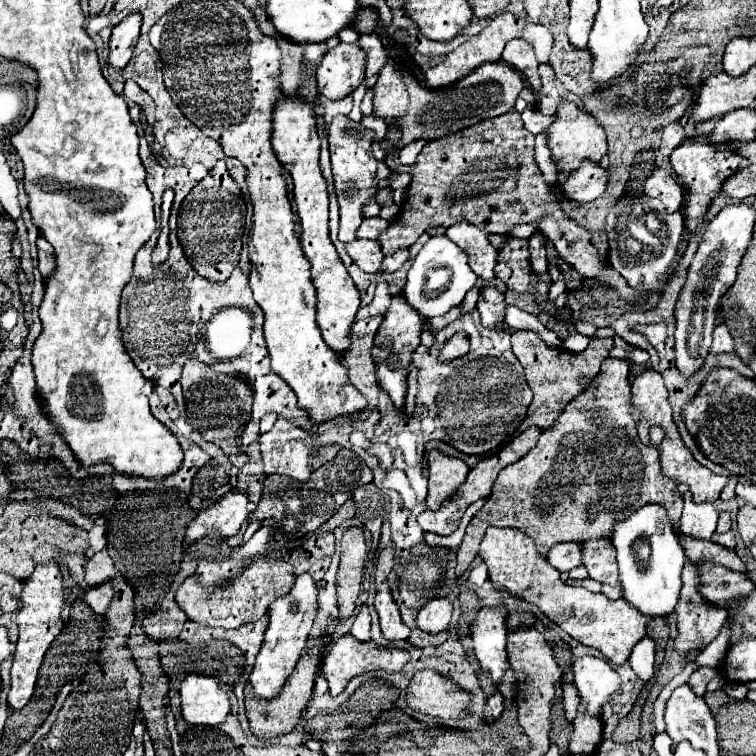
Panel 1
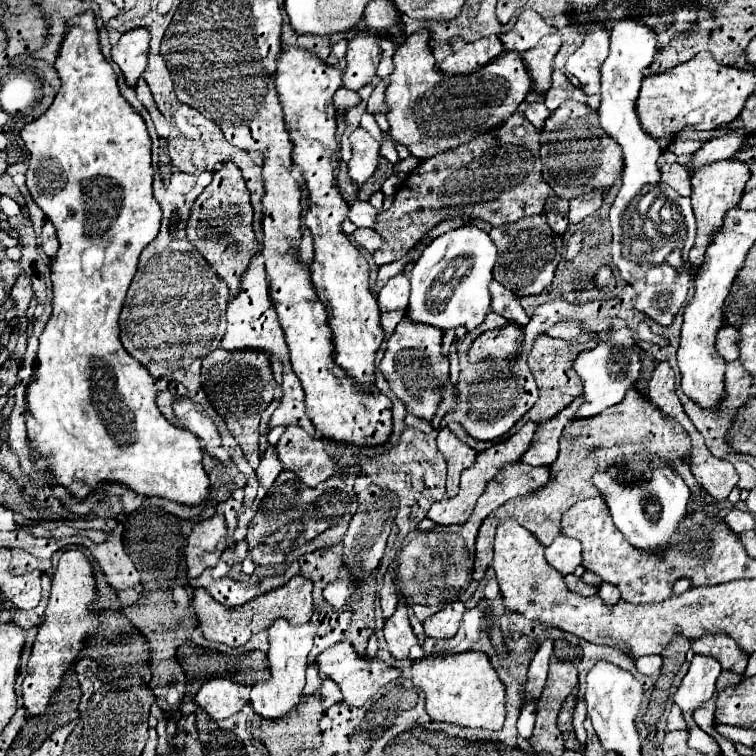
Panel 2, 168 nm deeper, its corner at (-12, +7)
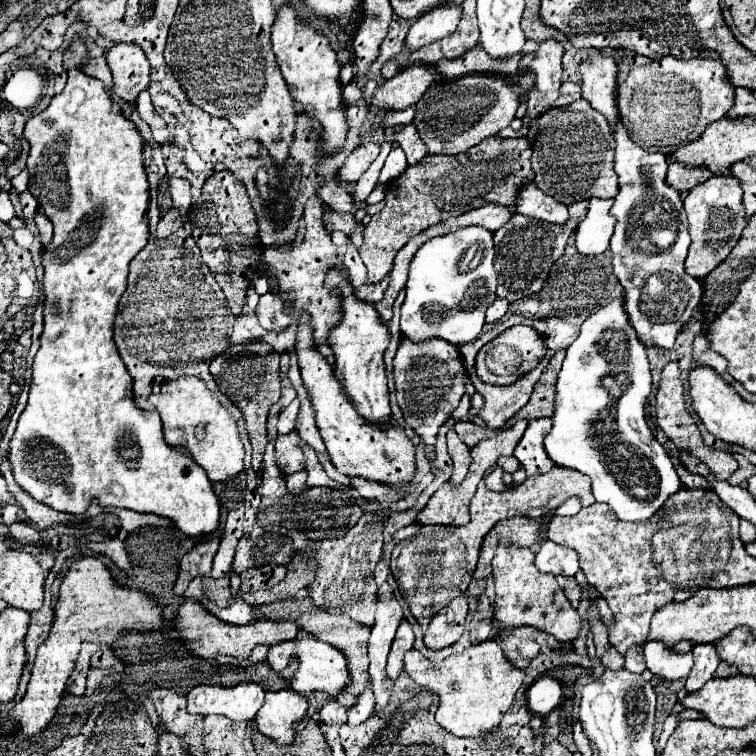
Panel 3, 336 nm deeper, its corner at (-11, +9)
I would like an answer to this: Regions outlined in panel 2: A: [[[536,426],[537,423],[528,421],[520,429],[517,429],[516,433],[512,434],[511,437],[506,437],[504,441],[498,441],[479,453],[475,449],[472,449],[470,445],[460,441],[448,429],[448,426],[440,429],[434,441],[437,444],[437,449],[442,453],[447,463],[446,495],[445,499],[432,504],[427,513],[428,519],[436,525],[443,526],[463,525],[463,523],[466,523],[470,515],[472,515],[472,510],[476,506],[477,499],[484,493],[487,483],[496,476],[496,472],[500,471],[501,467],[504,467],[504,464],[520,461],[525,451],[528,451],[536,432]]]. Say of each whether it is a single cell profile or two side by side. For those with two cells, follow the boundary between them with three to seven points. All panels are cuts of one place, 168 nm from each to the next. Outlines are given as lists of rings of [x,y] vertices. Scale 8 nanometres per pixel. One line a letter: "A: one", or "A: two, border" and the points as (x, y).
A: two, border (477, 453), (474, 462), (460, 474), (457, 493), (452, 497), (445, 498)

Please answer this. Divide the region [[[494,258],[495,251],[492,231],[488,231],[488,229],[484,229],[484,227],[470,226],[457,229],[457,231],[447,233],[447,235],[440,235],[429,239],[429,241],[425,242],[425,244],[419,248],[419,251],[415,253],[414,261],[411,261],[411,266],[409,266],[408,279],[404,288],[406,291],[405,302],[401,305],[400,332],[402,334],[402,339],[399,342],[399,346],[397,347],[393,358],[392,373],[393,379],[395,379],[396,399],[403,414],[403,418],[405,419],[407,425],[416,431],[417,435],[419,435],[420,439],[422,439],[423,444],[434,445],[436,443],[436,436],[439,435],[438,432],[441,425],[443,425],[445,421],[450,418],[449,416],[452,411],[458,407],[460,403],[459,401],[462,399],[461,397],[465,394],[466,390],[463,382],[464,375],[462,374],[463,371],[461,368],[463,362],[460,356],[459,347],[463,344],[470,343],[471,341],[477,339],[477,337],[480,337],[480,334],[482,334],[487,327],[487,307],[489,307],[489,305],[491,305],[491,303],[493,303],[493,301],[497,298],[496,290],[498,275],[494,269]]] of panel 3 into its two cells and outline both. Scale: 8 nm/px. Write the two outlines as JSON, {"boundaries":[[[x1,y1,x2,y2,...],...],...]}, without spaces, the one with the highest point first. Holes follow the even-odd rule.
{"boundaries":[[[470,226,457,229,447,235,429,239,415,253,411,261,404,290,405,302,401,305,400,332,411,341,440,338,460,347,480,337,487,327,487,307,497,298,498,275,494,269,494,241,492,231,484,227]],[[402,336,393,358,393,379,397,403,403,418,422,439,423,444,434,445,441,425,449,419,465,394,459,347,440,338,411,341]]]}

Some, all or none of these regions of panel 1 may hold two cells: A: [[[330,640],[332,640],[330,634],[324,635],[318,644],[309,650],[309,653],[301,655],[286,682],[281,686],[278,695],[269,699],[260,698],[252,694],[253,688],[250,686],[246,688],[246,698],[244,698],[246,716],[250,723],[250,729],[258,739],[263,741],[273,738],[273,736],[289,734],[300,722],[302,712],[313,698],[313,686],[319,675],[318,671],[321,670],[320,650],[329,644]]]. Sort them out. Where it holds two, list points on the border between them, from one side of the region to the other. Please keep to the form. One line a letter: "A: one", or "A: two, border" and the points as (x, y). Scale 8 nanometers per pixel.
A: one

